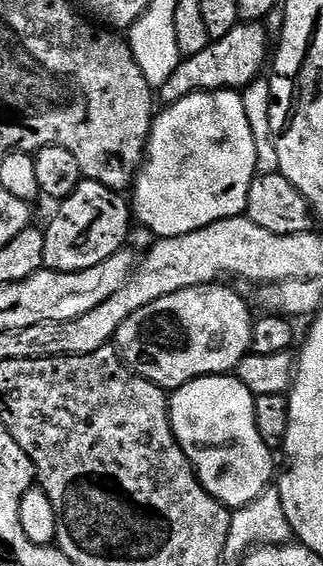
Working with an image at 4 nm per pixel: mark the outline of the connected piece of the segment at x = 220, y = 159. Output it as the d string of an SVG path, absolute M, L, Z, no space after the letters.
M195 91L193 95L182 97L182 101L167 104L164 112L157 114L152 120L152 131L148 134L148 150L144 152L144 162L140 164L140 173L130 191L130 211L148 231L153 231L153 236L162 239L182 237L186 233L194 233L198 229L206 229L206 225L214 225L223 219L241 218L248 210L250 185L258 174L256 169L256 146L254 133L250 133L250 121L246 121L246 105L242 105L242 94L235 91Z

